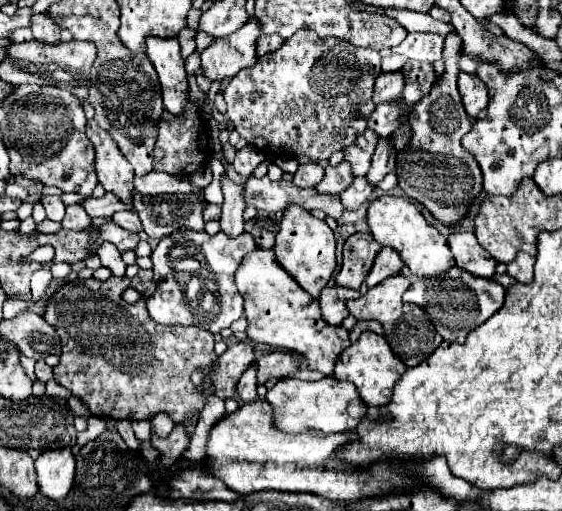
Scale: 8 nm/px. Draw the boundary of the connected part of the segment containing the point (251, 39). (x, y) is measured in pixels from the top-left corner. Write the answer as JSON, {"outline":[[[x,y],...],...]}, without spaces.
{"outline":[[[250,19],[244,27],[240,27],[232,35],[224,39],[216,39],[200,55],[202,71],[204,71],[202,75],[210,83],[218,83],[254,65],[258,61],[256,55],[258,35],[260,35],[260,25],[254,19]]]}

